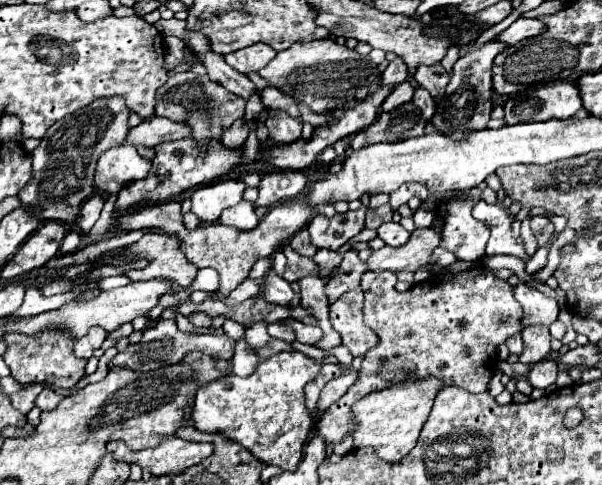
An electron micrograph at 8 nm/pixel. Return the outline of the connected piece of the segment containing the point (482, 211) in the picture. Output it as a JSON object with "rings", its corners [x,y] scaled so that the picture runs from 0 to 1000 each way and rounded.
{"rings":[[[802,412],[792,416],[792,429],[786,429],[786,445],[812,466],[816,491],[809,499],[809,524],[846,524],[865,536],[879,536],[882,528],[872,520],[869,503],[862,503],[852,487],[849,470],[849,445],[836,421],[809,421]]]}

